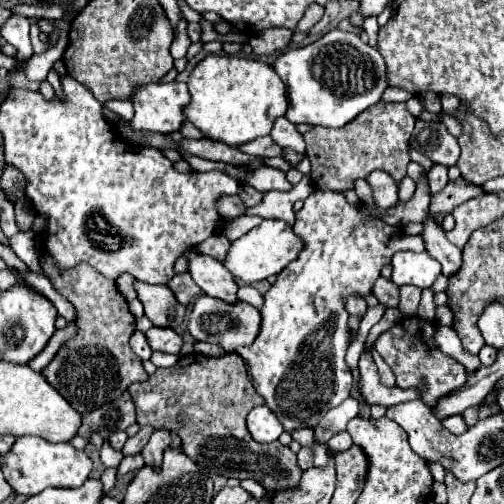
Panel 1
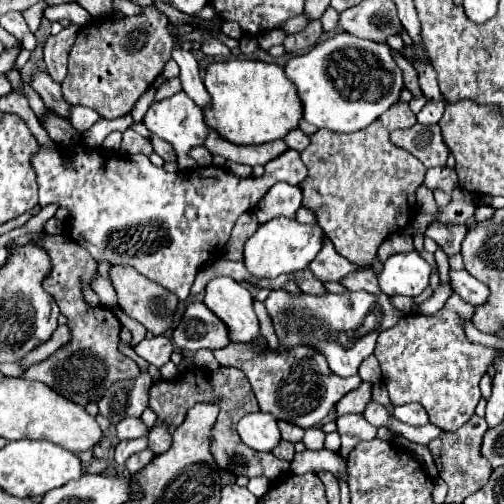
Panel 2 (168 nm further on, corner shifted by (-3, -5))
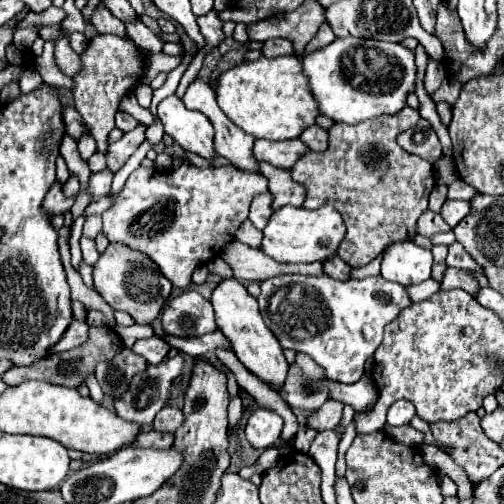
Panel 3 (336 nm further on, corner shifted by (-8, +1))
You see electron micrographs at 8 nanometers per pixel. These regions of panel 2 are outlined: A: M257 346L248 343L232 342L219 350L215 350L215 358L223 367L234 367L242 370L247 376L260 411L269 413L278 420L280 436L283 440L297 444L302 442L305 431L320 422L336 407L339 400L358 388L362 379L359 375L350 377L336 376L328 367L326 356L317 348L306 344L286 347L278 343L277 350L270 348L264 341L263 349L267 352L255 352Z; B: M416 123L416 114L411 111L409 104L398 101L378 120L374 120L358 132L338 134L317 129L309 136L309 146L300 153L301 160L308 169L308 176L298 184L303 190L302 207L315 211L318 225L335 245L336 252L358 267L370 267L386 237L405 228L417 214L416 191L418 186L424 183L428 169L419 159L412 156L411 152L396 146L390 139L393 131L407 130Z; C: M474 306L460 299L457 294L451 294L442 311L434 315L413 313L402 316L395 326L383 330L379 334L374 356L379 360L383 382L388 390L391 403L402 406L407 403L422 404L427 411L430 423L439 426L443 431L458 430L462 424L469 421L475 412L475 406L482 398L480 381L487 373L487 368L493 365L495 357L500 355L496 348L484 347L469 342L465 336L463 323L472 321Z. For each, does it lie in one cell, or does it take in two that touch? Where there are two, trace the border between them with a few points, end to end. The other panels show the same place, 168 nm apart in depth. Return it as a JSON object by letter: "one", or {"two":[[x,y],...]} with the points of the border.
{"A":{"two":[[278,421],[287,421],[305,429]]},"B":"one","C":"one"}

